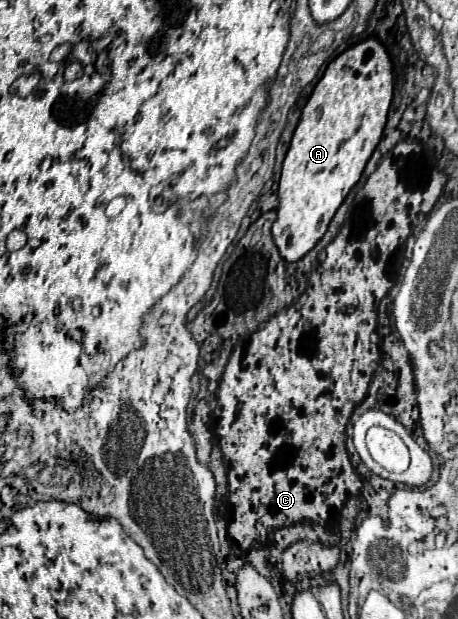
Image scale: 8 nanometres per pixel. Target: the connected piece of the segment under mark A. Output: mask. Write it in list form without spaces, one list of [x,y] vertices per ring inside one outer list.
[[[366,39],[350,47],[326,67],[302,111],[282,165],[280,205],[272,225],[272,237],[284,261],[296,263],[316,247],[334,213],[360,181],[368,159],[380,143],[392,89],[392,61],[376,39]]]

